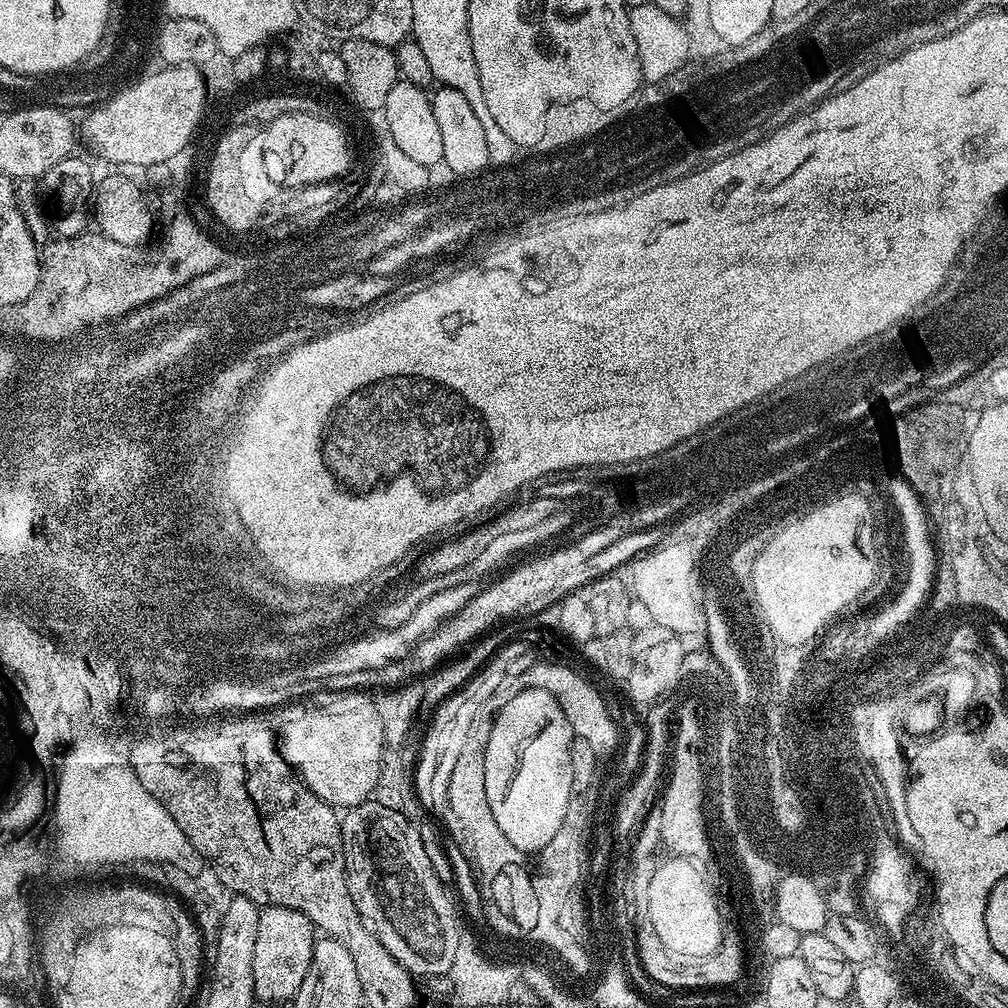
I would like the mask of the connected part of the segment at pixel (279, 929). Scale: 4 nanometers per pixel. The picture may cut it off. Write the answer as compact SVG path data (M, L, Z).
M265 907L258 918L258 939L254 941L254 990L256 999L263 1004L291 1001L306 972L318 939L316 925L298 910Z

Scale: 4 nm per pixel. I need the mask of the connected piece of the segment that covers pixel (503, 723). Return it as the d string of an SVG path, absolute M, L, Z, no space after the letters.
M528 688L512 696L510 702L499 705L497 712L500 713L488 732L488 745L482 748L486 799L498 826L516 851L535 854L551 843L566 815L572 793L572 727L559 702L541 688Z

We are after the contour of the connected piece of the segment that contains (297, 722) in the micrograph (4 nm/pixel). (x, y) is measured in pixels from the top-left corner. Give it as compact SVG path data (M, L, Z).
M367 691L342 692L333 695L325 704L292 702L280 713L278 747L284 761L291 764L301 780L318 798L340 810L363 804L373 795L378 782L380 759L383 750L383 718L378 704L371 700Z

